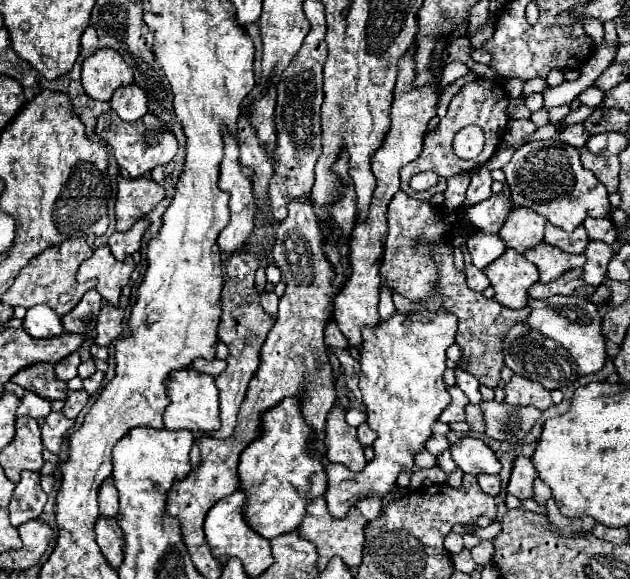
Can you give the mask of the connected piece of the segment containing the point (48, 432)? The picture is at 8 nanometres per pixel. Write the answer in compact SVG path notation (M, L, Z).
M62 411L58 413L50 413L46 417L46 423L42 425L42 443L48 451L58 453L60 451L60 443L64 439L64 435L74 427L74 421L64 417Z

